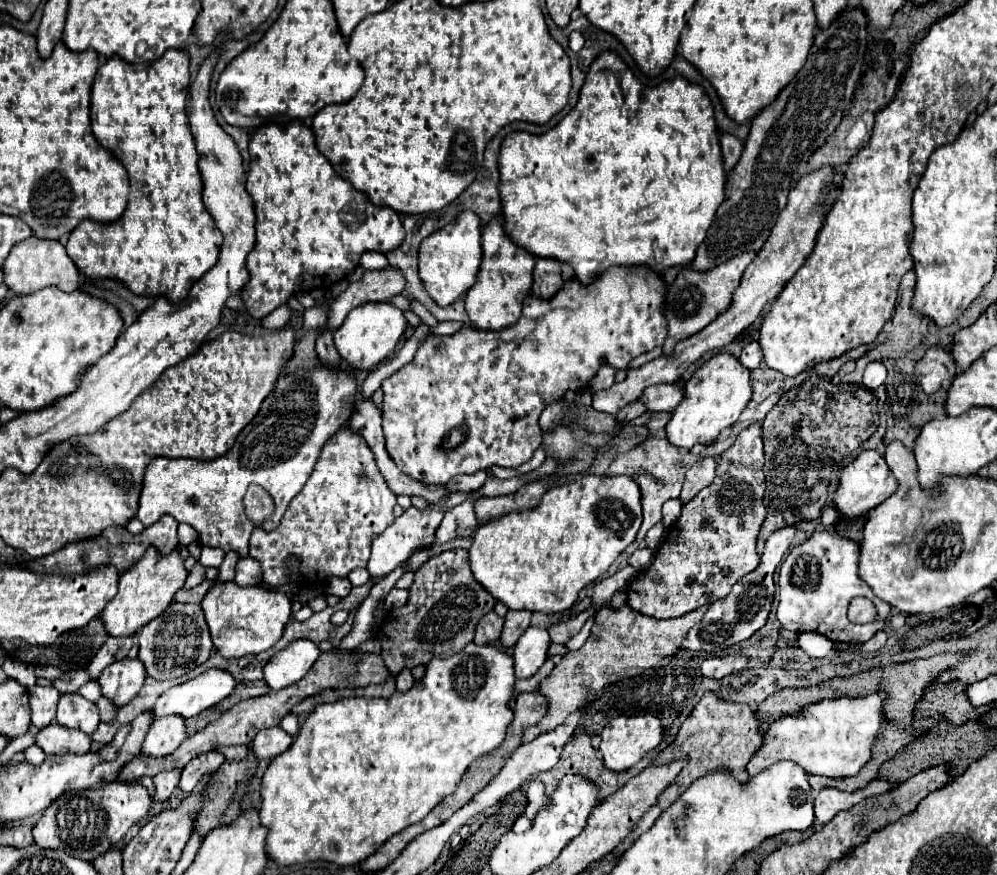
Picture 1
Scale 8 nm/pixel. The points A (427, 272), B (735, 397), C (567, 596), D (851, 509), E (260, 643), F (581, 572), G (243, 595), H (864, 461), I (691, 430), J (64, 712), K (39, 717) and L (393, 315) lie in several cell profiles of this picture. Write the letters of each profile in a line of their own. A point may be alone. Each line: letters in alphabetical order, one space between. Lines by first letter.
A
B I
C F
D H
E G
J
K
L

